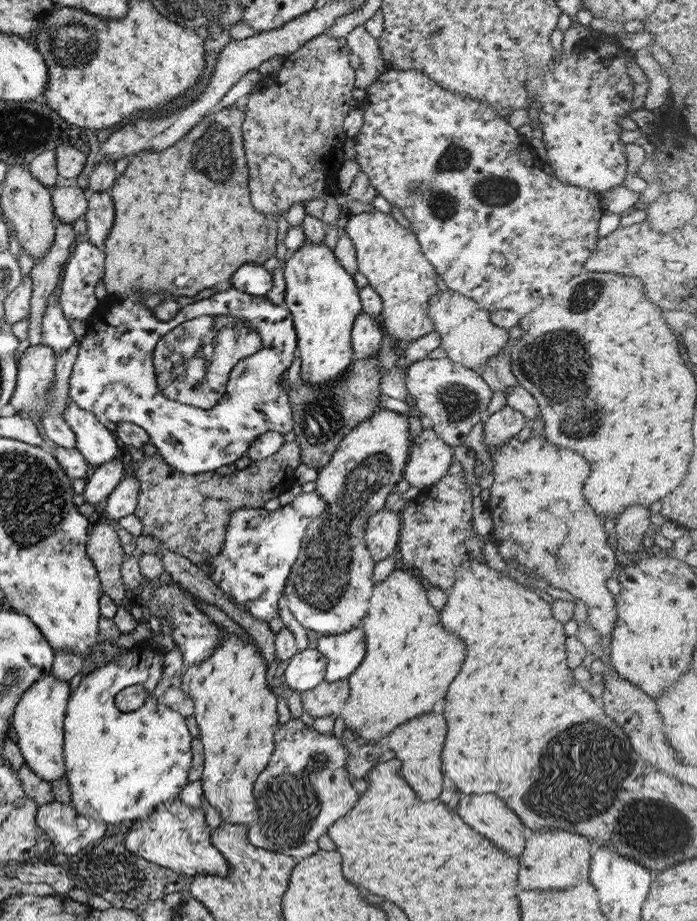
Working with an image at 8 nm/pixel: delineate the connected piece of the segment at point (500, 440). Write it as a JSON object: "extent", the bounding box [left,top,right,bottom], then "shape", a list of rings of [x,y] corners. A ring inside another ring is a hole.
{"extent":[482,405,526,454],"shape":[[[507,405],[487,416],[483,424],[482,440],[488,446],[489,454],[517,435],[526,424],[525,416]]]}

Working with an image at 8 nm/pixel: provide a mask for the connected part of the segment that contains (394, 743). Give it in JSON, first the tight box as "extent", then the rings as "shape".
{"extent":[384,712,445,802],"shape":[[[431,712],[401,723],[384,738],[387,740],[387,746],[394,752],[395,758],[400,760],[400,773],[403,780],[423,802],[437,798],[441,792],[441,784],[445,782],[439,760],[443,738],[445,738],[445,718]]]}

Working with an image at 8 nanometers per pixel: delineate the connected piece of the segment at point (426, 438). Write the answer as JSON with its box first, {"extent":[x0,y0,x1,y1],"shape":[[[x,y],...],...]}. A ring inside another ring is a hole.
{"extent":[401,428,453,491],"shape":[[[429,428],[410,442],[401,478],[420,491],[435,484],[452,463],[453,449]]]}

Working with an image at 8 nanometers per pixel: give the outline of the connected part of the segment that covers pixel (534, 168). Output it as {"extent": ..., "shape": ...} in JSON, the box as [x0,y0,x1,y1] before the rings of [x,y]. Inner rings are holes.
{"extent":[352,69,603,317],"shape":[[[415,69],[383,71],[375,82],[367,85],[364,92],[363,123],[359,131],[352,137],[354,140],[354,160],[368,176],[369,186],[377,194],[394,206],[410,222],[409,228],[418,240],[420,251],[427,262],[435,269],[448,289],[469,297],[479,306],[489,312],[497,310],[516,311],[523,317],[530,310],[537,308],[547,295],[551,296],[553,290],[561,288],[571,278],[583,271],[582,265],[596,247],[596,228],[599,216],[603,213],[600,208],[601,197],[595,196],[583,188],[561,184],[555,177],[546,174],[541,163],[531,156],[530,145],[527,140],[517,134],[503,115],[497,114],[483,101],[468,99],[467,95],[452,93],[433,83],[428,76]]]}

